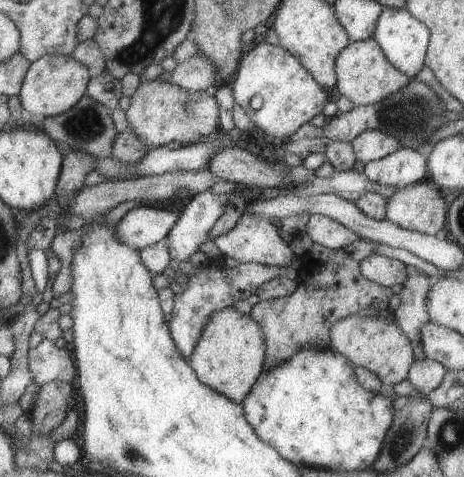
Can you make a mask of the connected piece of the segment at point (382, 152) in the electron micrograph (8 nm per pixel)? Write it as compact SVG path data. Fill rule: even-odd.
M383 131L360 132L349 144L356 160L363 164L383 158L401 147L400 143Z

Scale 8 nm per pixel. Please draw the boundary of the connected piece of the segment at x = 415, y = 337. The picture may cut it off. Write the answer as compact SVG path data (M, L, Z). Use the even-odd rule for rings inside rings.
M411 265L406 266L406 275L408 277L398 294L399 306L395 312L392 312L393 320L402 333L407 335L414 358L423 359L424 354L419 334L421 326L428 321L425 301L433 279Z

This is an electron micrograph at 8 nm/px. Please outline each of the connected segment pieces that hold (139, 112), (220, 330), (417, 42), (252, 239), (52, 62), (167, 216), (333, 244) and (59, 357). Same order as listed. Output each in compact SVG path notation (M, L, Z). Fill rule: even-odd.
M159 79L141 81L130 96L126 121L128 128L148 147L161 147L171 140L188 145L205 140L218 127L218 106L215 97L205 91L188 91Z
M231 306L209 315L187 361L200 383L240 404L264 369L265 349L266 344L259 323Z
M382 7L372 37L383 51L385 58L409 79L422 74L430 32L420 20L411 16L409 11Z
M243 213L237 224L231 230L212 238L215 246L219 249L221 259L229 256L240 263L259 263L275 265L277 268L286 268L294 253L283 242L279 229L275 227L271 219L258 218L253 213Z
M43 55L30 62L19 91L20 105L24 113L35 118L52 117L69 110L86 94L90 76L88 70L71 56Z
M161 204L135 205L114 226L116 237L139 250L166 238L179 212Z
M312 214L307 219L306 231L313 244L330 249L338 249L350 245L358 236L347 230L340 222L332 218Z
M42 339L33 349L28 349L28 369L33 382L41 385L49 381L70 384L75 376L75 366L65 349L58 349L53 342Z

